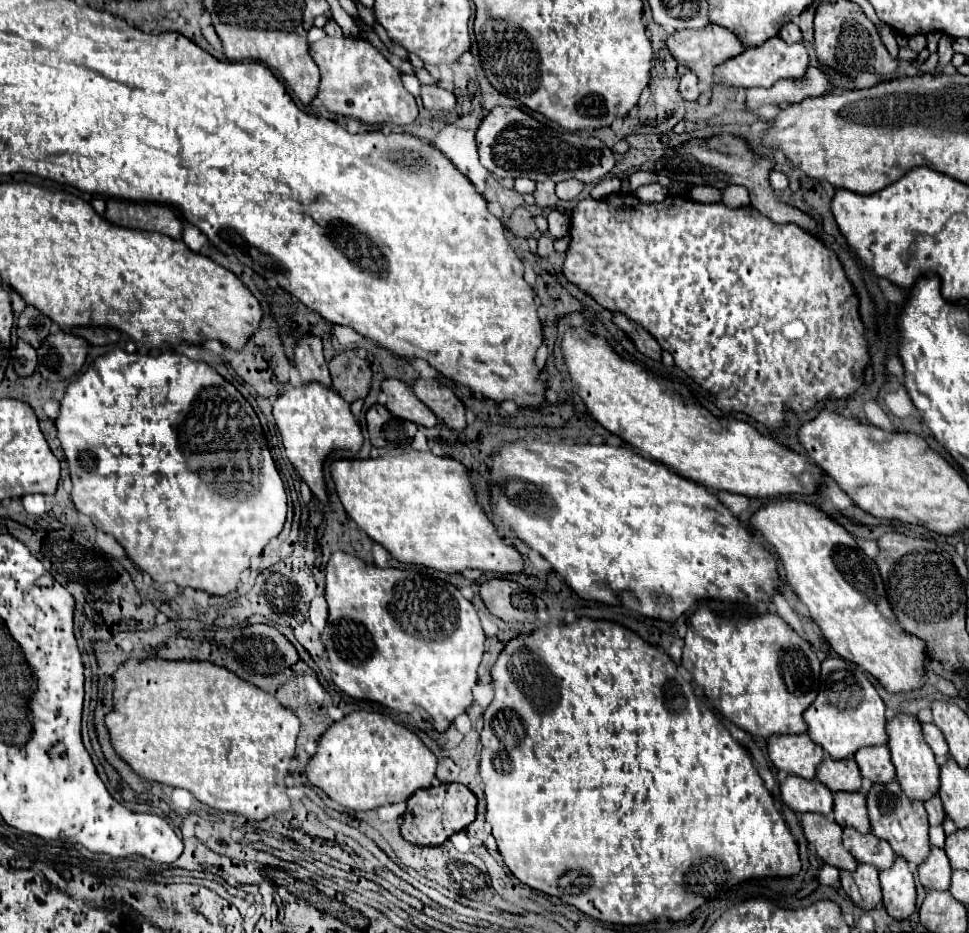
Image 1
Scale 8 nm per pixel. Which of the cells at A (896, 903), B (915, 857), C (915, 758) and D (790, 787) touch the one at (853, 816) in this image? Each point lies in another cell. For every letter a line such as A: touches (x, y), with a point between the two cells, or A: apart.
A: apart
B: touches (868, 813)
C: apart
D: touches (833, 804)

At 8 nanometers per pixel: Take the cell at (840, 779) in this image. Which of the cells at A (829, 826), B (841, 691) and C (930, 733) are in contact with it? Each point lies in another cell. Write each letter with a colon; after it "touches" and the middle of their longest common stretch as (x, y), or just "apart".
A: apart
B: touches (840, 759)
C: apart

